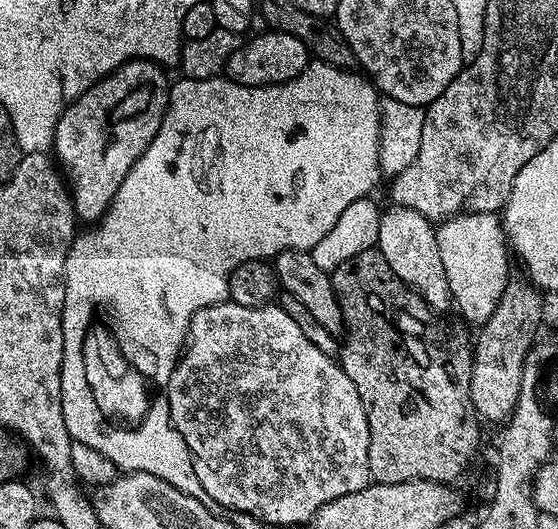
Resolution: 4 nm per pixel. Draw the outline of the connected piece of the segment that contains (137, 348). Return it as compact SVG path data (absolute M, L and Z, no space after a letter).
M320 60L310 61L308 66L303 68L303 72L299 72L299 76L295 76L286 82L280 82L274 86L244 86L238 82L233 82L227 76L218 76L215 78L187 78L184 76L178 77L178 82L174 81L169 87L169 103L165 109L165 121L159 124L159 132L155 132L155 136L151 140L151 144L147 144L147 148L143 152L143 156L139 156L139 160L135 160L135 164L131 168L131 172L127 172L127 176L123 180L123 184L119 184L119 192L115 192L115 196L111 200L109 210L101 218L101 221L96 223L86 234L78 233L74 237L73 242L69 246L67 252L67 260L65 261L65 303L63 304L63 312L61 313L61 323L63 324L63 362L61 364L61 407L63 408L63 420L67 424L67 432L69 437L75 442L87 444L87 448L95 448L95 452L102 454L107 460L111 460L111 464L115 464L118 471L132 472L138 470L139 472L147 472L151 476L159 476L159 480L167 480L167 484L171 484L175 488L179 488L179 492L187 492L187 496L195 496L196 498L204 499L203 484L199 484L199 476L195 476L195 464L191 452L183 448L183 436L177 435L177 430L173 426L172 420L169 419L169 414L161 414L161 406L153 406L153 414L145 414L145 430L143 424L139 424L137 418L123 418L123 416L109 416L107 412L99 410L95 412L95 404L93 404L93 392L89 386L89 378L83 372L83 364L81 364L81 334L89 334L89 314L91 310L97 310L97 318L105 318L105 326L97 326L97 334L105 334L105 350L129 350L129 354L121 354L121 362L123 368L127 372L133 374L141 374L147 358L153 358L153 366L145 366L145 374L153 374L153 382L162 382L166 386L171 380L171 372L177 367L177 359L181 357L181 351L186 345L189 337L189 325L195 316L195 312L199 312L203 306L215 306L219 302L226 301L229 297L229 274L235 272L235 268L244 262L250 262L256 258L262 260L272 260L277 257L279 252L284 250L308 250L312 251L315 244L319 244L319 240L323 240L323 236L327 236L327 232L331 232L332 226L339 220L339 216L343 216L345 209L355 200L360 198L370 197L374 192L373 189L377 186L377 181L383 178L383 173L380 168L380 136L381 136L381 111L382 99L379 97L379 91L364 73L356 72L349 68L342 68L339 66L332 66Z

